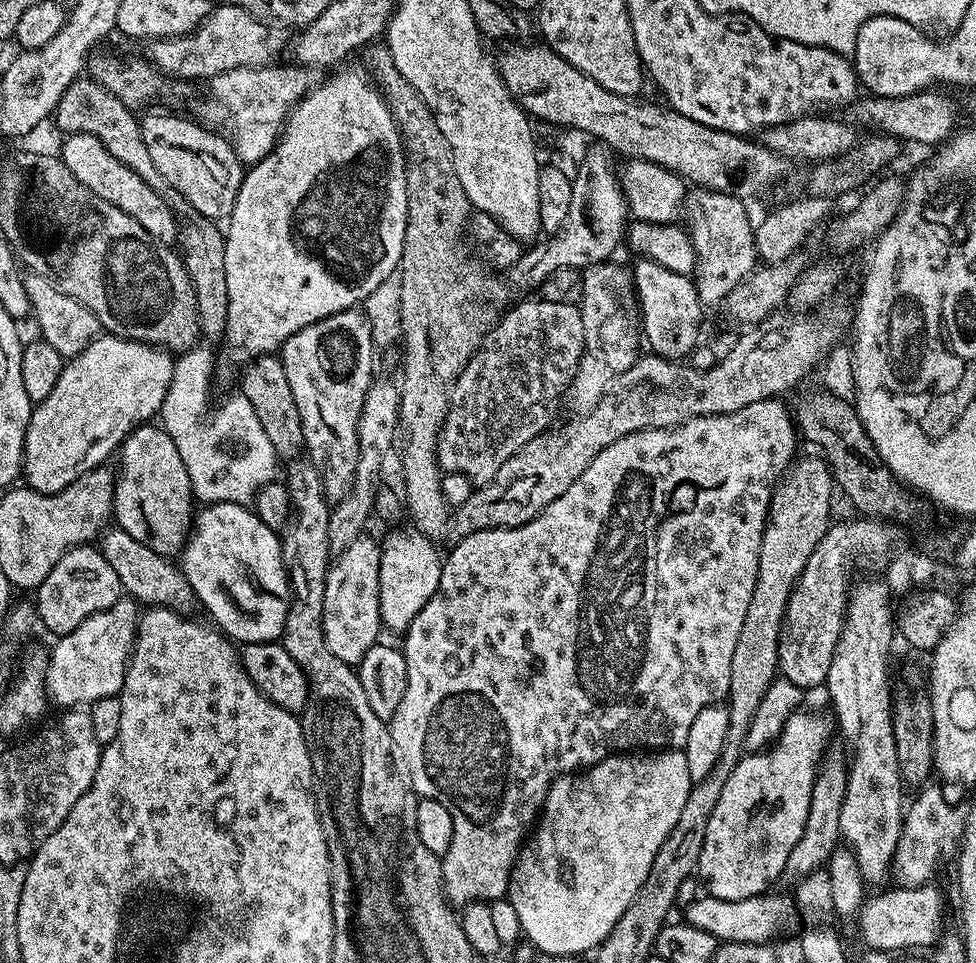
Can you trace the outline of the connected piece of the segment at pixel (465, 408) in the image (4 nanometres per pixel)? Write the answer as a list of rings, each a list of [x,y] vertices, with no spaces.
[[[524,298],[521,300],[524,300],[521,302],[521,304],[516,304],[513,306],[512,309],[509,310],[508,313],[501,315],[499,317],[498,323],[495,325],[494,331],[485,339],[483,345],[481,348],[473,354],[473,356],[470,358],[470,362],[465,366],[462,371],[460,371],[460,377],[457,378],[457,380],[451,385],[450,388],[450,403],[448,405],[448,413],[446,414],[446,418],[444,419],[444,427],[440,429],[440,439],[436,442],[436,460],[440,463],[441,469],[445,473],[451,473],[451,472],[457,472],[460,475],[465,475],[466,478],[468,478],[470,481],[472,481],[473,485],[479,486],[482,484],[488,484],[492,481],[494,478],[494,474],[498,474],[498,470],[502,465],[507,462],[511,456],[519,450],[522,446],[526,446],[529,444],[534,437],[541,435],[545,431],[546,425],[544,423],[547,422],[548,419],[552,416],[552,407],[555,406],[556,403],[560,400],[560,395],[567,393],[569,391],[569,384],[572,381],[572,378],[576,372],[577,366],[579,366],[579,360],[582,358],[584,354],[584,338],[583,338],[583,326],[582,326],[582,314],[580,313],[579,307],[574,304],[563,304],[562,302],[550,302],[549,300],[545,300],[543,298],[535,298],[536,300],[526,300],[530,298]]]

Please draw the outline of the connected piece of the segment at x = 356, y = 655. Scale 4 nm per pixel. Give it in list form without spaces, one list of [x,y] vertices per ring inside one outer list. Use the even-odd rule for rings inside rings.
[[[380,548],[374,552],[348,552],[344,564],[332,560],[324,578],[324,613],[320,622],[324,627],[324,642],[334,658],[353,666],[359,665],[366,650],[381,639],[379,614]]]

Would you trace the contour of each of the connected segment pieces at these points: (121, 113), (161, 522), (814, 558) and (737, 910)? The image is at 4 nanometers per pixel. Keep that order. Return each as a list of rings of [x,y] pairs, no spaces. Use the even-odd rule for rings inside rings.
[[[81,76],[65,90],[56,106],[55,120],[62,130],[61,133],[67,135],[88,133],[98,138],[114,158],[117,158],[123,165],[130,166],[147,185],[150,185],[152,180],[161,178],[158,168],[151,161],[146,142],[143,141],[140,120],[135,111],[128,108],[91,77]]]
[[[149,422],[132,429],[118,449],[119,456],[120,472],[115,473],[116,485],[112,491],[115,527],[126,530],[130,538],[138,538],[142,546],[148,546],[159,556],[175,557],[183,549],[194,519],[192,483],[178,446],[174,446],[163,427]]]
[[[855,518],[856,520],[844,520],[839,524],[839,522],[833,523],[826,530],[826,534],[822,538],[822,542],[818,542],[818,546],[814,546],[814,554],[810,554],[810,562],[806,562],[806,570],[802,570],[802,574],[798,578],[798,582],[794,586],[794,590],[790,594],[790,602],[786,606],[786,614],[784,615],[784,621],[780,627],[780,666],[779,671],[782,676],[788,679],[803,690],[809,690],[809,688],[816,688],[827,681],[828,675],[830,674],[830,662],[834,658],[834,650],[838,646],[838,638],[842,634],[844,629],[844,616],[848,613],[848,594],[854,583],[854,575],[852,576],[852,571],[855,570],[859,564],[881,564],[881,566],[887,565],[889,563],[890,557],[894,552],[894,545],[892,546],[892,532],[887,523],[883,519],[877,518]]]
[[[761,893],[746,899],[724,900],[707,894],[701,895],[686,908],[687,923],[714,933],[717,941],[736,944],[769,943],[784,928],[792,929],[800,920],[801,911],[795,899],[788,893]]]

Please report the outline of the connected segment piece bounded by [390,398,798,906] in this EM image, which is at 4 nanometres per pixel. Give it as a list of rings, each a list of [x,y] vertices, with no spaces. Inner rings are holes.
[[[780,398],[759,400],[750,402],[750,406],[725,416],[696,416],[693,420],[686,421],[685,424],[679,424],[677,428],[651,428],[635,432],[626,438],[618,438],[618,442],[606,446],[606,450],[602,450],[598,454],[598,458],[594,458],[594,462],[590,462],[590,466],[586,466],[586,470],[574,482],[574,486],[570,486],[570,490],[566,490],[566,494],[554,498],[554,502],[550,502],[550,506],[546,506],[530,522],[517,528],[482,530],[455,541],[456,549],[443,561],[439,591],[422,606],[417,616],[408,625],[407,631],[403,633],[402,651],[406,658],[406,694],[402,694],[402,702],[398,702],[398,710],[390,721],[393,749],[398,753],[403,771],[409,782],[412,783],[417,797],[442,802],[442,806],[446,806],[446,810],[450,810],[450,818],[454,818],[454,838],[450,838],[450,850],[446,850],[446,854],[442,857],[444,894],[447,896],[449,904],[463,906],[473,904],[476,900],[491,902],[500,897],[507,897],[508,879],[512,877],[512,865],[515,864],[516,857],[520,855],[521,847],[525,843],[530,829],[537,823],[540,810],[544,807],[548,787],[552,785],[552,781],[557,776],[572,774],[577,770],[587,770],[592,765],[602,762],[607,756],[628,754],[633,750],[683,749],[686,738],[690,738],[690,726],[694,722],[694,718],[698,718],[698,714],[702,714],[702,710],[709,704],[720,704],[727,701],[730,690],[730,662],[734,662],[734,646],[738,646],[738,634],[742,634],[742,622],[746,622],[746,610],[750,610],[750,598],[754,594],[756,575],[760,569],[762,534],[768,519],[772,494],[778,481],[788,471],[797,455],[797,453],[795,454],[796,440],[798,441],[797,426],[794,423],[793,413],[783,404],[784,402]]]

